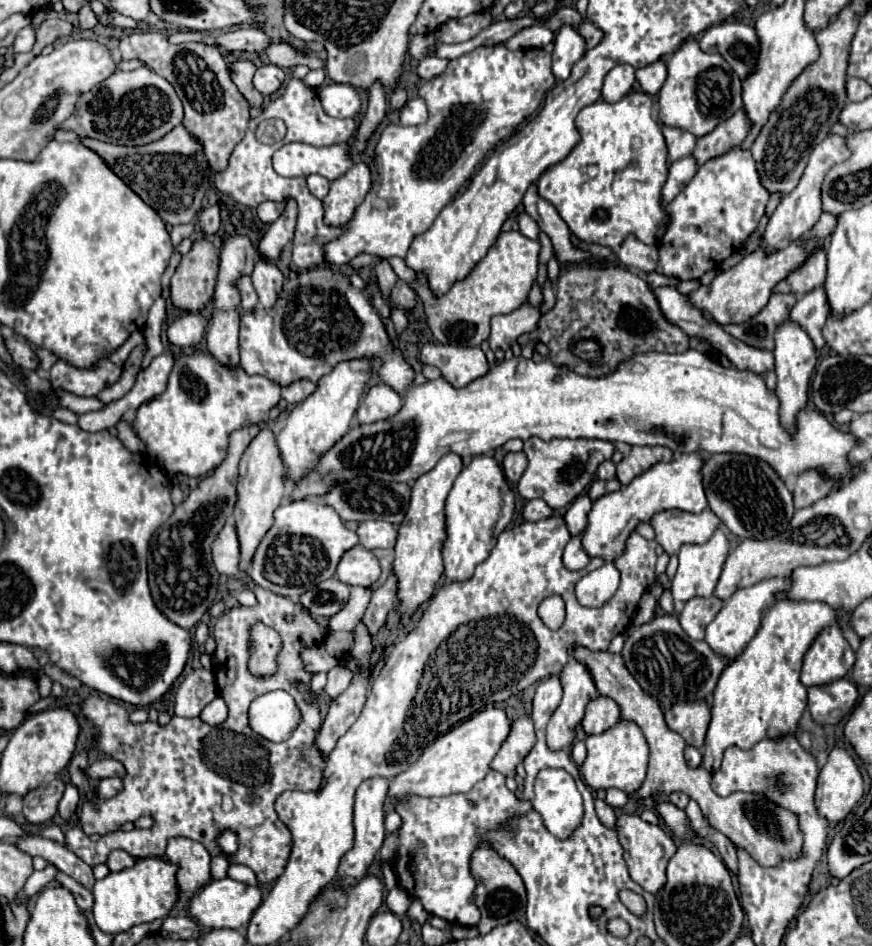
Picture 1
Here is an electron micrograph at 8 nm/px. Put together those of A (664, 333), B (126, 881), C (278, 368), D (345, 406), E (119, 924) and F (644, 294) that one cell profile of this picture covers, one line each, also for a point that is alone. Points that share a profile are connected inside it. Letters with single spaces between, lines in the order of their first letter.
A F
B E
C
D

